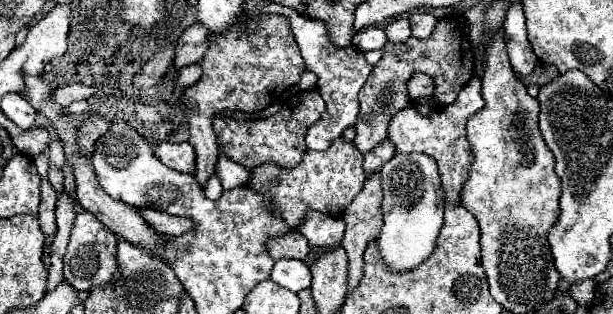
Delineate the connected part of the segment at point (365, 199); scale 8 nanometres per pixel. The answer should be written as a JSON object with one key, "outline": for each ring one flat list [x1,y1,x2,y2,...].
{"outline":[[370,175,364,189,354,197,354,201,344,211,346,235,342,247,348,253,348,291,358,285,362,279,362,253,370,241,376,239,382,229,382,185,380,175]]}

